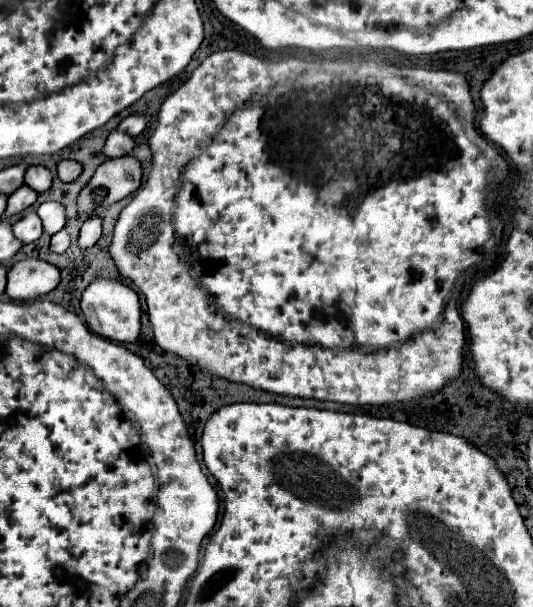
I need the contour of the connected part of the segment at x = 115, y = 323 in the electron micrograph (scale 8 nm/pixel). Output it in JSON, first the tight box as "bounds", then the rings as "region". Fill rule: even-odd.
{"bounds":[80,276,142,344],"region":[[[98,276],[82,292],[80,308],[82,308],[82,314],[84,314],[88,328],[94,334],[104,336],[104,338],[114,340],[114,342],[120,342],[120,344],[130,344],[130,342],[138,340],[142,310],[140,310],[140,302],[138,302],[138,294],[130,286],[126,286],[118,280],[106,278],[106,276]]]}

